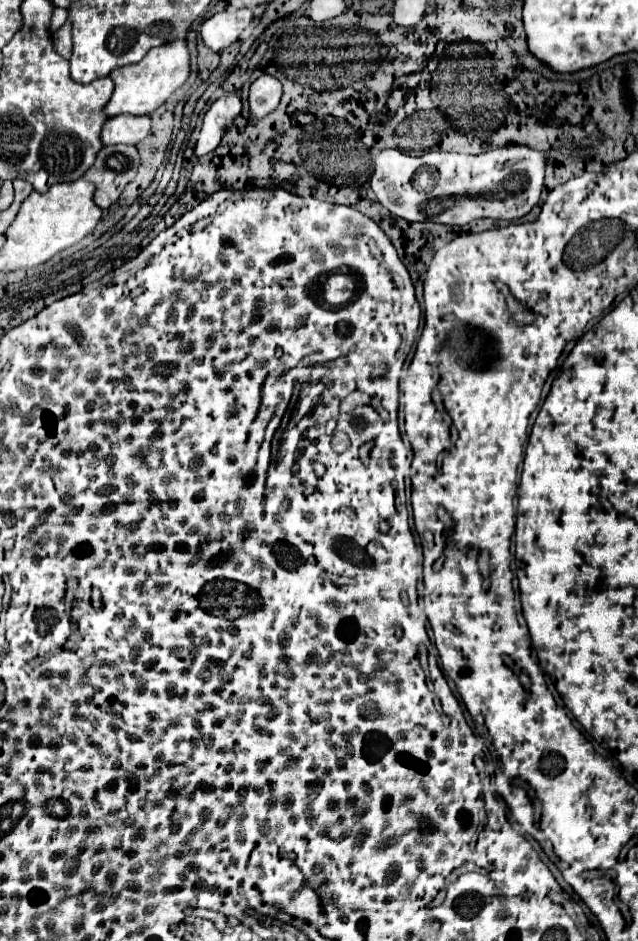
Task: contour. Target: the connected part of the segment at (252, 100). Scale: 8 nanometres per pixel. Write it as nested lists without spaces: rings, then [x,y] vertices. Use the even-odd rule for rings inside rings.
[[[260,75],[250,85],[248,105],[250,105],[250,121],[258,121],[272,113],[282,97],[282,83],[272,75]]]

